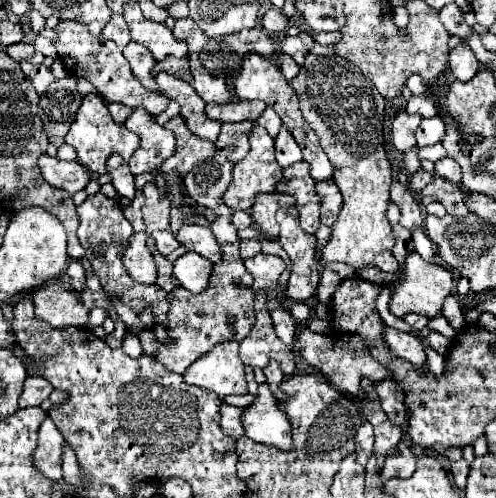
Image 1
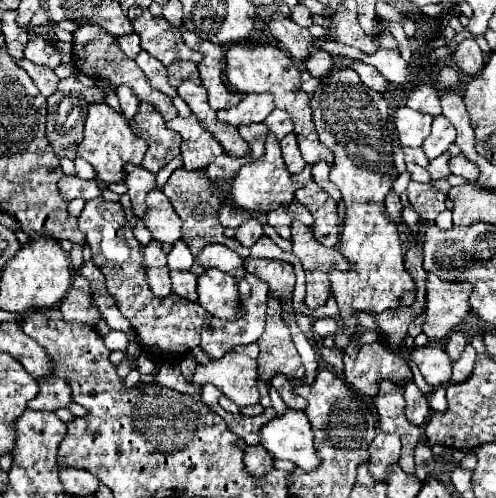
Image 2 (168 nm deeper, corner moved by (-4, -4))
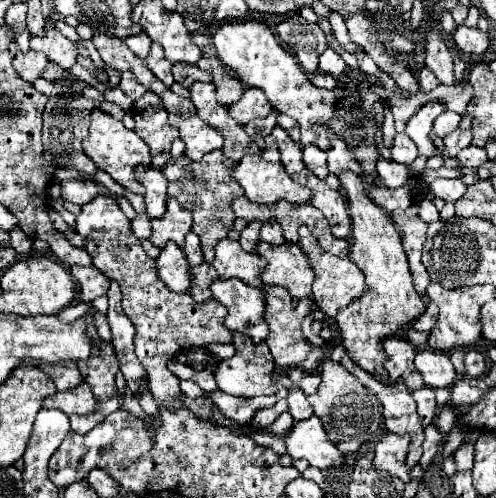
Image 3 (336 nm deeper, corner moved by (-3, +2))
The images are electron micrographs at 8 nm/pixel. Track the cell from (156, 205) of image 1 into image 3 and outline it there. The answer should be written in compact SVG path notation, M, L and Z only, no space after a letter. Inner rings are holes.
M169 198L167 200L167 212L161 216L161 218L153 218L151 220L151 242L155 246L161 246L161 244L167 244L169 240L175 242L179 248L185 240L185 236L191 232L191 212L179 208L177 200Z

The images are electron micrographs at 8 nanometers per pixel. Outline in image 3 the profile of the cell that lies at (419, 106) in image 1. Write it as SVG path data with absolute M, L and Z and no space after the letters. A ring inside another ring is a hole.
M421 68L421 72L419 72L419 88L423 90L423 92L431 92L431 90L435 90L439 84L437 84L437 80L435 80L435 76L429 72L429 68Z

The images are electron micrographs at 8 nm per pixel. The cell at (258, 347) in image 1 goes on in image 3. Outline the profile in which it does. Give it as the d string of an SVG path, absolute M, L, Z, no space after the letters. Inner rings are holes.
M281 286L265 288L265 322L269 326L269 336L265 342L273 354L273 362L279 368L303 368L303 370L311 372L311 370L317 370L319 358L325 356L327 350L319 348L319 346L309 346L307 340L303 338L303 332L301 332L301 320L313 308L315 308L315 304L309 298L303 298L293 306L293 298Z

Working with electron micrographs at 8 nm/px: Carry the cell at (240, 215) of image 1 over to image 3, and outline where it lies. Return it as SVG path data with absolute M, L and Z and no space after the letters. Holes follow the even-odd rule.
M249 222L243 230L241 230L241 238L239 244L245 252L253 252L257 242L259 242L259 230L261 230L261 222Z

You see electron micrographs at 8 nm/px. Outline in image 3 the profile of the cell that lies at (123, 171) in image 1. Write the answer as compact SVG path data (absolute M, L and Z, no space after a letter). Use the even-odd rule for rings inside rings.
M135 168L137 180L145 188L145 208L149 218L159 218L165 214L165 200L167 200L167 180L159 170L153 168Z

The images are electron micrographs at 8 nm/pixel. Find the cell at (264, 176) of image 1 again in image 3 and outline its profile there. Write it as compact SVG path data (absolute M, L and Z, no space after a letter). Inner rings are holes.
M273 138L267 140L271 148L263 150L263 154L259 158L253 158L253 156L245 156L233 170L233 178L243 186L245 190L245 196L251 200L251 202L259 202L259 204L275 204L277 200L289 200L289 202L295 202L295 204L309 204L311 203L311 192L309 188L301 186L301 184L295 184L291 180L291 176L285 172L281 160L279 160L279 150L277 150L277 142Z

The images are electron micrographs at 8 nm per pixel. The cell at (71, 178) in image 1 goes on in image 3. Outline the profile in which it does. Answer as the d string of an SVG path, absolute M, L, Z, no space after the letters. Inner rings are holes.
M63 180L61 196L73 204L87 204L99 194L99 186L93 180Z

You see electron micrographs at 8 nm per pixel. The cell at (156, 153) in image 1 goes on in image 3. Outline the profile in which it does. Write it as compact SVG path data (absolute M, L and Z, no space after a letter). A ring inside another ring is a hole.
M145 92L131 110L135 118L135 134L147 142L153 154L151 166L155 170L161 170L169 156L171 144L177 138L177 128L173 128L167 120L167 110L163 108L163 102L157 94Z

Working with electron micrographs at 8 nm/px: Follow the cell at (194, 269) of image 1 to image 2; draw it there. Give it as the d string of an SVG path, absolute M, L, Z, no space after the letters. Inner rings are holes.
M206 270L198 276L198 304L222 320L240 318L244 314L240 306L238 280L220 270Z

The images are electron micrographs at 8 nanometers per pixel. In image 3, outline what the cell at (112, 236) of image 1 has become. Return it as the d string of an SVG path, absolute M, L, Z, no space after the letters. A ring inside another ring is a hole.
M101 194L101 196L95 196L91 202L83 204L81 214L77 216L75 230L85 238L85 250L93 258L95 268L101 270L105 276L117 280L119 286L121 286L121 292L123 292L123 300L121 300L123 310L129 316L129 320L133 322L133 326L135 326L135 354L137 354L141 366L145 368L145 372L149 376L149 390L151 390L153 398L155 400L163 400L165 406L181 404L179 378L169 372L167 362L173 360L179 352L189 350L189 348L201 348L201 346L207 346L211 342L221 342L221 344L231 342L231 332L223 324L223 320L225 320L225 308L221 304L217 304L217 300L195 302L189 294L169 292L161 284L161 280L157 280L157 272L153 268L155 260L149 258L145 254L145 250L141 248L141 240L131 232L131 222L121 212L121 208L119 208L119 204L117 204L117 200L113 196L103 196Z

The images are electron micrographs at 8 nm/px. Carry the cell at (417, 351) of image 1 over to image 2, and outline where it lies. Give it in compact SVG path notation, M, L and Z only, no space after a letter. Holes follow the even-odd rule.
M434 344L422 346L422 348L412 348L412 360L432 386L446 386L452 376L452 362L448 354Z

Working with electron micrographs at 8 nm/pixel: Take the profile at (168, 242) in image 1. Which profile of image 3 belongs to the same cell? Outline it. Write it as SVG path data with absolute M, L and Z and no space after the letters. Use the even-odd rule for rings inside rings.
M189 232L185 236L185 246L183 246L183 252L185 252L185 258L187 258L187 264L191 266L197 266L203 262L203 256L201 256L201 244L199 244L199 238Z

